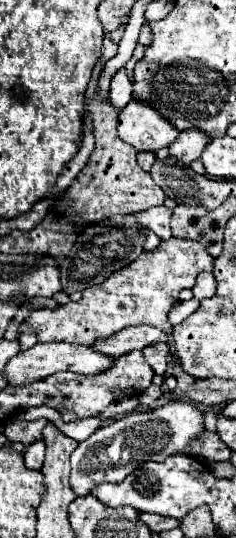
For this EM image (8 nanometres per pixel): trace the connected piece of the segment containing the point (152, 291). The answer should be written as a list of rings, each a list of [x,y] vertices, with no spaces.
[[[178,238],[162,240],[156,250],[140,254],[136,262],[114,272],[104,284],[84,290],[78,302],[70,301],[54,310],[34,310],[20,326],[20,332],[32,328],[40,342],[72,342],[92,346],[96,340],[110,338],[122,328],[150,324],[166,332],[172,362],[182,370],[175,353],[174,331],[168,322],[168,312],[178,302],[178,294],[184,288],[194,286],[200,272],[212,272],[212,256],[206,252],[206,248],[202,248],[202,244]]]

